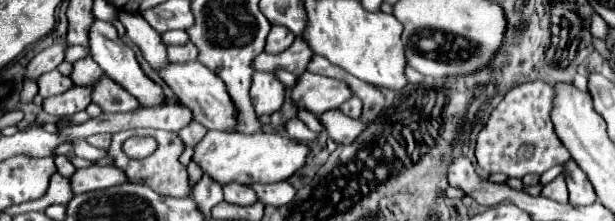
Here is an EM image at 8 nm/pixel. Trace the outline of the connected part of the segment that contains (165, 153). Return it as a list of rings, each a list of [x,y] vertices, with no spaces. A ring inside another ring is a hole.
[[[138,128],[138,130],[124,130],[124,132],[118,132],[112,136],[112,144],[108,148],[108,156],[112,158],[112,166],[120,168],[128,182],[132,184],[144,184],[144,186],[150,186],[154,192],[162,194],[162,196],[174,196],[174,198],[186,198],[192,194],[192,188],[190,188],[190,178],[188,178],[188,170],[186,166],[182,166],[178,162],[180,154],[184,150],[184,144],[180,140],[178,134],[174,132],[164,132],[164,130],[150,130],[150,128]],[[130,136],[152,136],[156,142],[158,142],[158,148],[148,156],[148,158],[142,158],[142,160],[132,160],[128,158],[124,152],[122,152],[122,144],[126,138]]]

